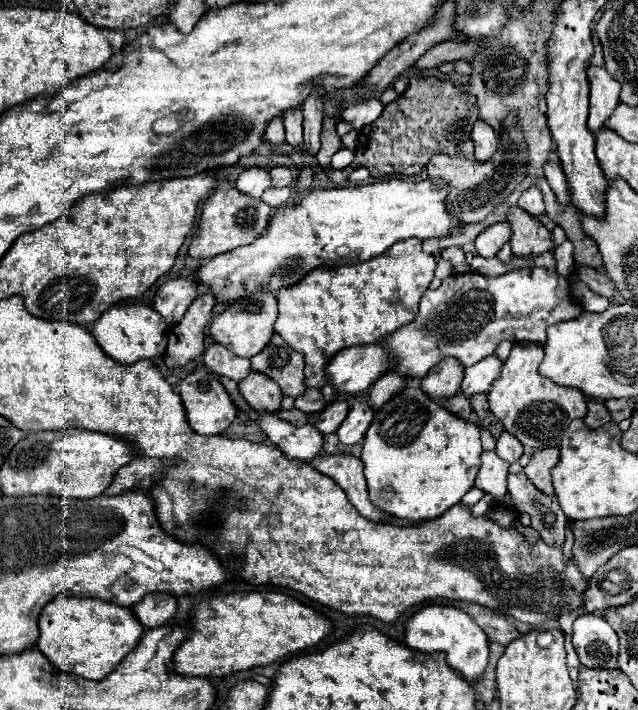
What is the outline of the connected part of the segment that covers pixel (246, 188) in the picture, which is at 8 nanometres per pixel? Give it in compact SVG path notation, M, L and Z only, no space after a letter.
M252 166L252 168L246 168L238 180L236 180L236 190L246 194L246 196L254 196L254 198L260 198L262 192L266 188L270 188L270 176L268 176L268 170L266 168L260 168L260 166Z

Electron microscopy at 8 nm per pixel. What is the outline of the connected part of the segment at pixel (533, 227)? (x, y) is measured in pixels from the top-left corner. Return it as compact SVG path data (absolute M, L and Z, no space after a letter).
M512 208L508 212L508 224L512 224L512 252L516 258L532 260L546 250L552 248L552 234L546 230L546 226L536 220L534 216L528 216L522 208Z

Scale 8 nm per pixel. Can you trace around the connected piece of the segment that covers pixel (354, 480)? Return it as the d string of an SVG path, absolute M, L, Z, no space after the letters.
M324 452L324 456L320 456L320 460L316 460L316 464L312 464L312 468L330 476L332 480L336 480L342 486L342 490L346 492L348 500L356 506L356 510L362 516L366 516L368 520L374 520L374 522L384 520L384 512L378 510L376 506L372 506L368 500L366 478L362 472L364 466L362 466L360 458L346 454L346 452L338 452L338 454Z

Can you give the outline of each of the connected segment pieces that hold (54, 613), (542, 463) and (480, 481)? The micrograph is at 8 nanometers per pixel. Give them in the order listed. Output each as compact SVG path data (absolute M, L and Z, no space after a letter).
M60 596L48 602L40 614L40 638L36 648L62 672L76 672L88 680L106 678L132 648L136 648L144 626L130 608L96 598Z
M544 448L534 452L532 462L524 468L526 476L536 484L538 490L542 490L548 496L554 496L554 486L552 486L552 468L560 460L560 450L558 448Z
M484 450L480 456L480 470L476 476L476 488L496 496L500 500L506 494L506 476L508 476L508 462L500 460L494 450Z

